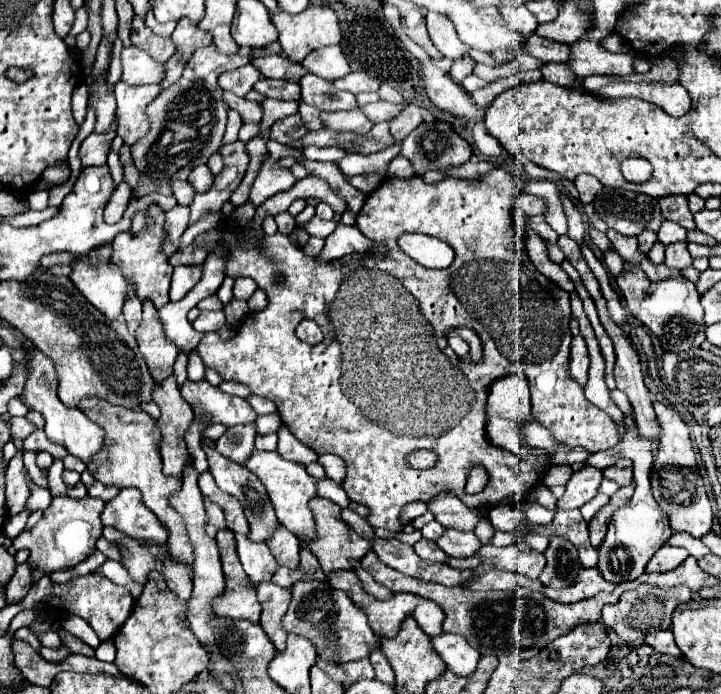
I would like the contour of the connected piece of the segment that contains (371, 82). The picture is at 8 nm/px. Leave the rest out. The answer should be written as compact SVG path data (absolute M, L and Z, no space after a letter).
M349 73L347 77L341 77L335 81L335 87L341 91L349 91L353 95L359 95L363 91L377 91L379 81L367 73Z

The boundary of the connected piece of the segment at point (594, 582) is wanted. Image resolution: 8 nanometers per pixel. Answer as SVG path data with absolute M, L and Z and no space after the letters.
M583 567L581 569L581 579L577 579L573 585L563 587L563 589L545 587L543 593L547 593L549 599L559 601L559 603L575 603L575 601L593 597L599 591L613 591L613 589L615 589L615 583L605 581L597 567L591 567L591 569L585 569Z

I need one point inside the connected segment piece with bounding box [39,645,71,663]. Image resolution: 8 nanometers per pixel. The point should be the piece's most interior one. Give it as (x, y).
(54, 655)

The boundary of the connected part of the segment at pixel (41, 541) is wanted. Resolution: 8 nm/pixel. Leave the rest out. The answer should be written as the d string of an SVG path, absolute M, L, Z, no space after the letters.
M67 495L53 497L51 505L43 511L43 517L39 519L39 523L19 533L13 539L13 545L15 549L23 549L23 547L29 549L31 567L37 567L45 573L59 571L63 567L75 567L95 549L95 541L99 539L103 529L103 523L101 523L103 509L105 509L105 503L89 495L83 499L71 499Z

